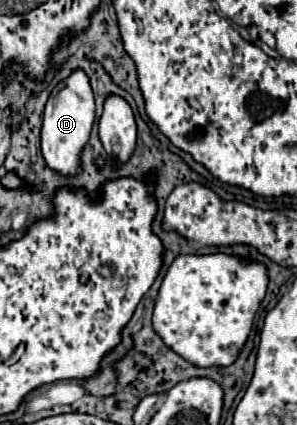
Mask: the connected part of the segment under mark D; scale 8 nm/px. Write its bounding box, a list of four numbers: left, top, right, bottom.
[41,68,95,174]

